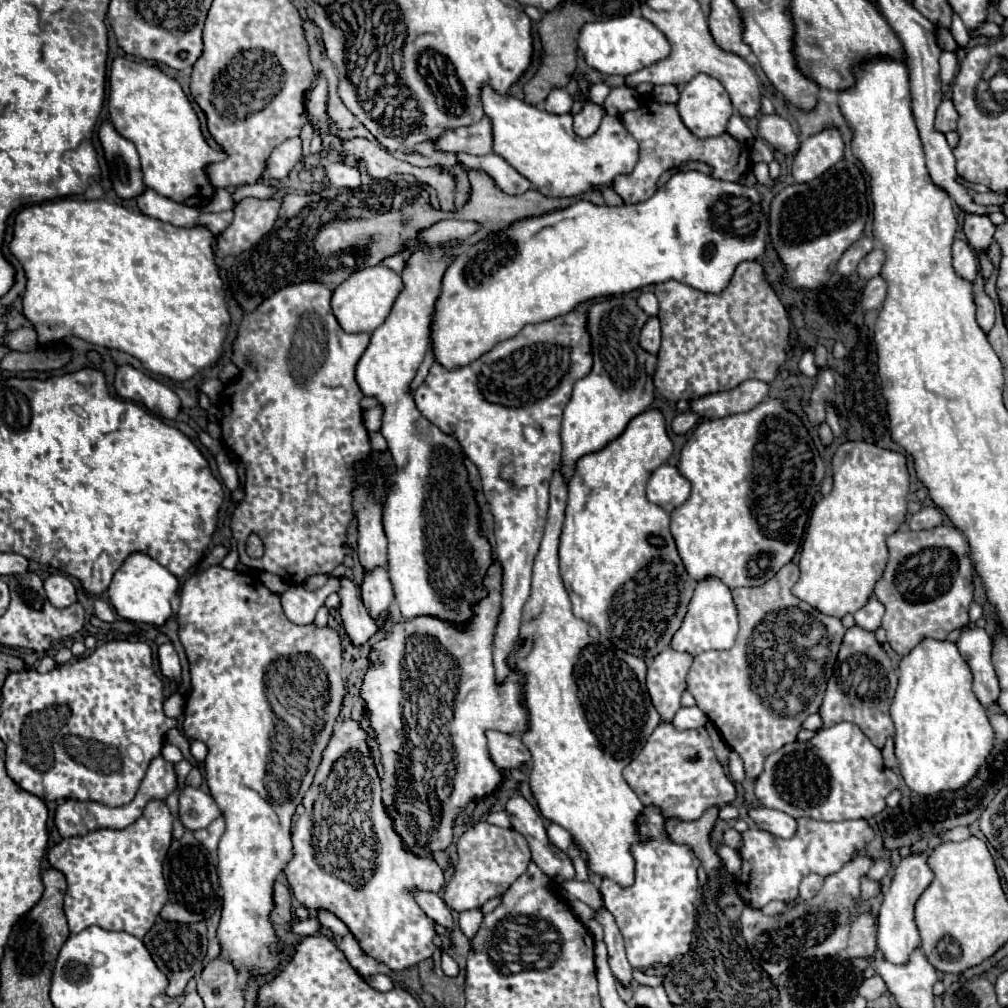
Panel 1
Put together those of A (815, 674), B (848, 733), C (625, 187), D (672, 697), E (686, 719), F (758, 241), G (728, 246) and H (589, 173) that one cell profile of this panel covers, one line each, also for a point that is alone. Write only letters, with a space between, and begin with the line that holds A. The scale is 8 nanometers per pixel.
A
B
C
D
E
F G
H

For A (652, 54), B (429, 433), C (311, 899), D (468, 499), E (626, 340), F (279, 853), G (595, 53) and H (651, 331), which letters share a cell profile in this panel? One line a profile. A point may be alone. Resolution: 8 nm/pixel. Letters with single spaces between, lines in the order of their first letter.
A G
B D
C
E
F
H

